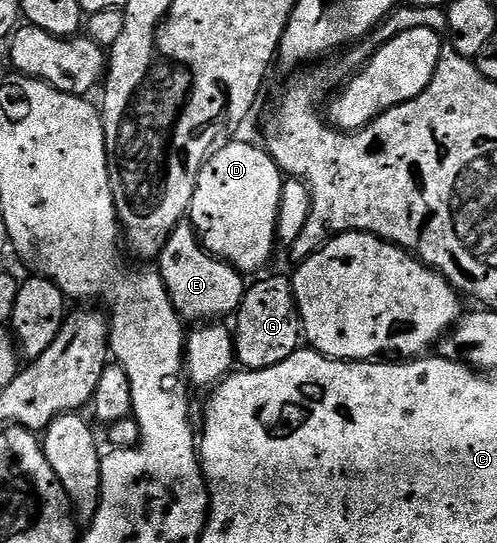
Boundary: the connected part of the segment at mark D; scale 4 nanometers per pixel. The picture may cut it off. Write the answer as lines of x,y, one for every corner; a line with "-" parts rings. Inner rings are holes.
234,141
219,145
202,165
188,221
207,252
250,276
274,254
284,175
269,150

